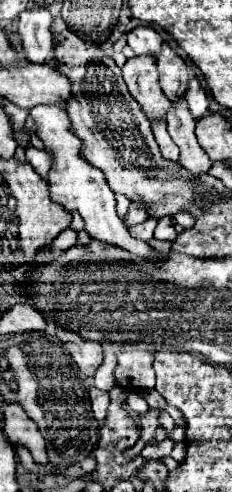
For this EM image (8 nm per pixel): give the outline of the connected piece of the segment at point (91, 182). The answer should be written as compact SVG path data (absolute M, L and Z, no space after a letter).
M53 106L47 110L31 108L29 116L33 118L35 134L41 138L45 152L51 156L51 170L47 176L47 184L49 184L49 196L53 198L53 202L65 206L65 210L69 210L69 212L77 210L83 216L85 230L89 232L91 238L127 248L129 252L133 252L139 258L153 258L151 246L143 240L133 238L129 234L129 230L125 228L123 220L117 216L115 194L109 188L109 184L105 182L105 174L101 174L101 170L91 166L89 162L85 162L85 158L81 154L83 142L73 134L67 110L61 106Z

